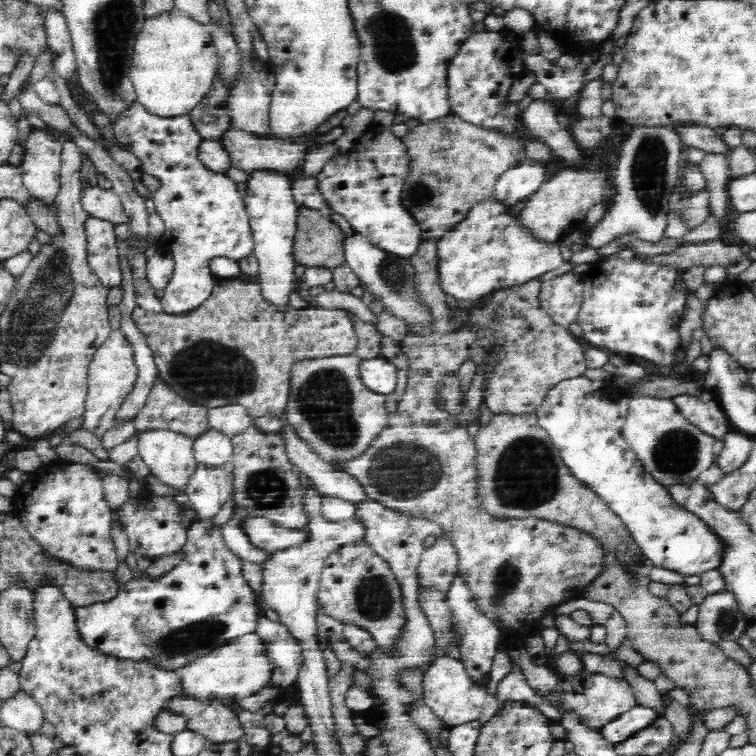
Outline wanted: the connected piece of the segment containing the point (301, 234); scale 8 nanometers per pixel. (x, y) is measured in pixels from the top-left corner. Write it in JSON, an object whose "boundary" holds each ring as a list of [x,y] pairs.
{"boundary":[[[300,206],[297,216],[296,238],[294,238],[294,261],[305,267],[324,267],[334,271],[346,264],[346,256],[344,255],[346,238],[344,232],[323,211]]]}

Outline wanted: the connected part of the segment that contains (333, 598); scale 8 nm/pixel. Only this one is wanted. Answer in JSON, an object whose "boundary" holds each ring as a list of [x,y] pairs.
{"boundary":[[[365,541],[342,545],[336,552],[328,554],[322,562],[320,582],[318,584],[317,602],[323,606],[322,612],[342,624],[355,624],[374,637],[377,646],[388,650],[400,636],[404,626],[404,611],[402,611],[402,595],[400,585],[394,579],[394,573],[384,559],[372,550]]]}

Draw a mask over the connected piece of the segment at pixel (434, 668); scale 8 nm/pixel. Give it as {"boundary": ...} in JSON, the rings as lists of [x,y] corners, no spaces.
{"boundary":[[[460,659],[434,660],[423,676],[422,686],[424,702],[448,728],[478,720],[487,698],[486,688],[478,687],[468,679]]]}

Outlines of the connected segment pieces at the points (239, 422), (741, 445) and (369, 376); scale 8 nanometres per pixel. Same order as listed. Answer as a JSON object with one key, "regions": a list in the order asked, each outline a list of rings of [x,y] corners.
{"regions":[[[[231,404],[207,411],[208,424],[214,430],[233,437],[244,432],[253,422],[253,417],[241,404]]],[[[728,432],[722,439],[724,447],[718,454],[718,462],[715,464],[725,475],[740,468],[746,462],[753,438],[746,434],[738,434],[738,432]]],[[[382,356],[363,361],[360,377],[368,390],[384,395],[392,394],[396,388],[399,369]]]]}

